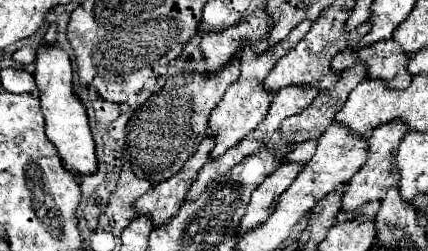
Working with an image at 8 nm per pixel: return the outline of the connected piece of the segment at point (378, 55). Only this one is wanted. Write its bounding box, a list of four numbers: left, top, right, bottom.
[332,39,412,91]

